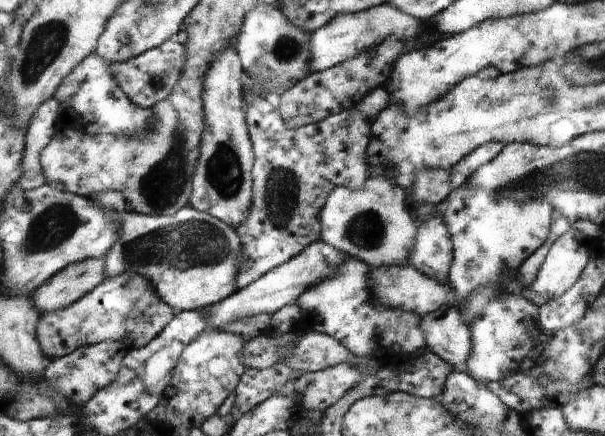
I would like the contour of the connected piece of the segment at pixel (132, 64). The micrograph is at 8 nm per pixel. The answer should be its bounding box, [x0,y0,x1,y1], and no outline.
[108,39,188,109]

